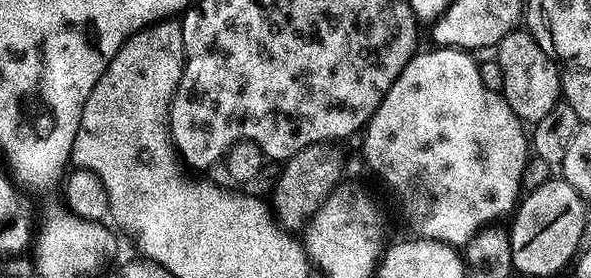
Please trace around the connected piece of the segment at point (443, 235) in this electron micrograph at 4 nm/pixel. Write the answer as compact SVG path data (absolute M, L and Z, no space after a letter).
M431 47L428 53L416 52L411 62L401 71L401 75L397 75L397 79L391 84L389 91L381 99L377 111L373 111L361 133L363 157L367 160L368 167L395 192L395 197L399 200L399 209L403 212L408 227L415 232L412 234L424 241L440 241L456 247L466 246L469 239L473 239L492 223L498 222L495 221L498 217L505 216L507 212L508 216L518 206L521 200L519 188L522 187L523 176L527 173L527 153L529 157L529 133L525 128L525 122L513 111L513 107L503 98L498 88L490 89L487 86L475 57L474 52L450 47Z

